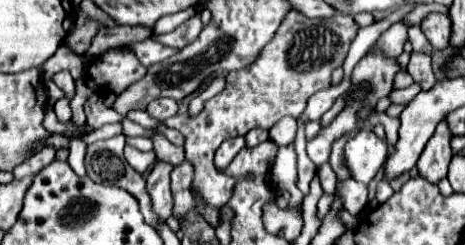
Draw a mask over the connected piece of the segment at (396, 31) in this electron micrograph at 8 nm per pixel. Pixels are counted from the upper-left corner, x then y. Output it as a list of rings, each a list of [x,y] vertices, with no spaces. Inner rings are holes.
[[[394,23],[390,29],[386,29],[380,35],[376,45],[372,45],[372,47],[380,47],[380,51],[384,51],[384,55],[398,57],[402,53],[402,45],[404,45],[406,37],[408,37],[408,27],[404,27],[404,23]]]

